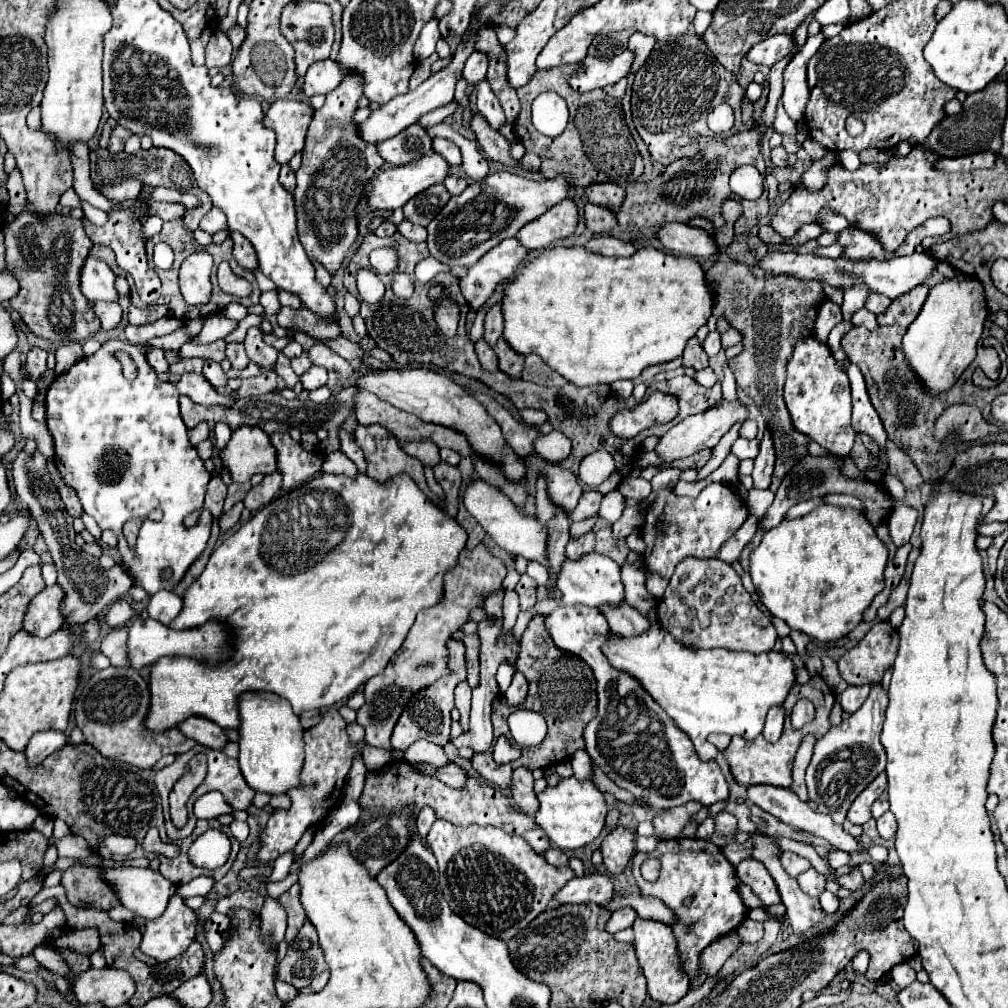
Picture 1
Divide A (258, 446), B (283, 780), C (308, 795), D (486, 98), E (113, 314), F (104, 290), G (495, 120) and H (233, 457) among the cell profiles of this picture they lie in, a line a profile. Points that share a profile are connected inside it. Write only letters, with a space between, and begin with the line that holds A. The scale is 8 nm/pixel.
A H
B
C
D G
E
F

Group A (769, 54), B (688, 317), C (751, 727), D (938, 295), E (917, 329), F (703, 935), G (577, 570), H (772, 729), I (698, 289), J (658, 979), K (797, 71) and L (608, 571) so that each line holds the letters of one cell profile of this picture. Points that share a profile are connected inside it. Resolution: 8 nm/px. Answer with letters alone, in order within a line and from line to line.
A
B I
C
D E
F
G L
H
J
K

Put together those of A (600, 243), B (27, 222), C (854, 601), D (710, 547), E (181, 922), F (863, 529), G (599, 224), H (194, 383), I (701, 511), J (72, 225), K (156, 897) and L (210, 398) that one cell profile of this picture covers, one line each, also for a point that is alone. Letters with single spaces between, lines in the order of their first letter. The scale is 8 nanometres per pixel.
A
B J
C F
D I
E
G
H L
K

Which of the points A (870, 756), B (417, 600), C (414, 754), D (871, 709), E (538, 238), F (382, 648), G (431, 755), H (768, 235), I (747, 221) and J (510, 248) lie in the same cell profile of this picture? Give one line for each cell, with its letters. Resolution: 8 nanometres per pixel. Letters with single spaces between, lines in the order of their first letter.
A D
B F
C G
E
H
I
J

